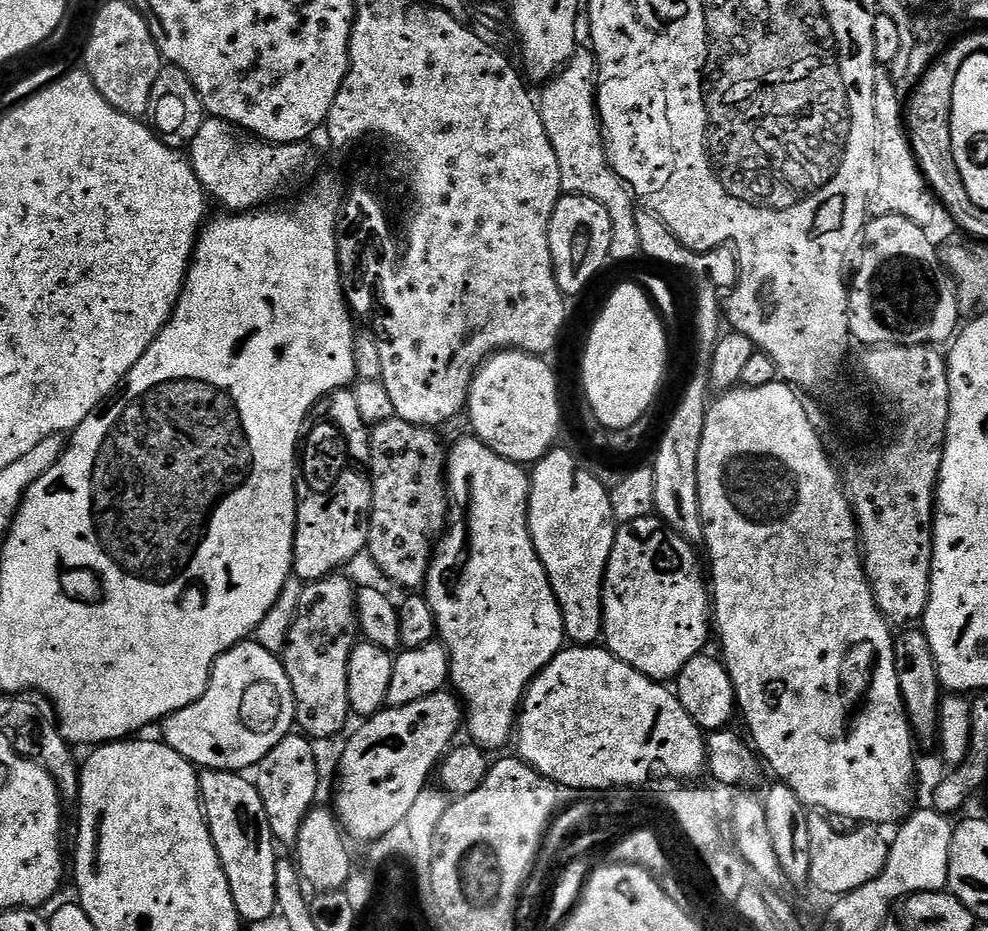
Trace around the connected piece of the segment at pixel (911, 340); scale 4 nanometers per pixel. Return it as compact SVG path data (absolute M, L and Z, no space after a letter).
M878 216L869 219L864 225L862 233L862 248L864 244L864 253L860 256L860 265L856 268L856 273L851 273L850 287L848 290L848 331L851 339L856 340L863 346L868 348L878 348L885 344L926 344L929 346L944 346L955 337L958 329L962 324L960 314L960 303L956 297L956 289L953 281L950 279L949 273L945 271L940 262L937 245L932 245L928 241L929 233L925 229L920 228L914 222L910 222L901 216Z

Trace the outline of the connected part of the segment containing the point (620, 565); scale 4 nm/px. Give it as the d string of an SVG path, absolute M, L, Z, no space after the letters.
M655 514L640 517L628 524L620 524L616 529L614 546L610 550L608 569L604 575L604 631L602 640L609 652L615 654L622 662L634 666L634 670L646 674L652 680L671 681L682 670L682 666L686 666L686 662L690 662L690 658L701 655L705 651L704 643L708 640L708 628L710 632L710 588L705 577L704 580L700 577L700 564L696 561L696 552L692 548L695 547L689 541L683 540L673 528L669 528Z

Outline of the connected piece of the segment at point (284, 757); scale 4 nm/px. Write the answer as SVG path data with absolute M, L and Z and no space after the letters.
M289 733L278 746L274 746L266 758L257 765L254 783L262 798L263 810L270 824L273 839L279 845L293 847L301 832L305 816L315 805L315 798L320 784L318 762L314 754L313 743L302 734Z

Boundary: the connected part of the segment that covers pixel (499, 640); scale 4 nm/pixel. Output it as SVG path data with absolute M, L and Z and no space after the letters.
M467 435L462 437L453 448L451 445L446 452L448 522L443 536L440 537L433 551L432 564L428 567L426 595L428 605L432 607L432 613L436 619L436 636L439 637L448 652L451 687L466 709L466 732L472 735L469 736L471 743L485 750L491 750L491 748L500 748L507 740L509 743L513 739L518 709L524 699L525 692L528 691L528 685L565 647L566 637L564 635L564 623L562 622L562 610L554 598L548 575L534 550L534 542L528 529L529 473L521 465L515 464L513 460L502 458L493 448L487 448L482 440L476 439L475 435Z

